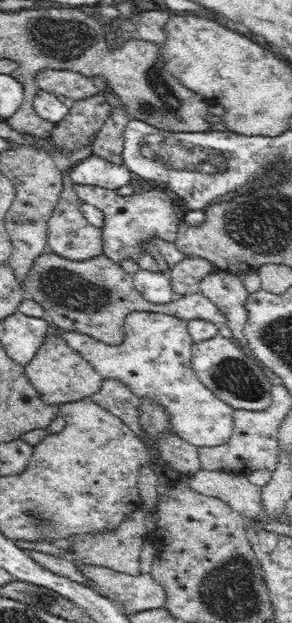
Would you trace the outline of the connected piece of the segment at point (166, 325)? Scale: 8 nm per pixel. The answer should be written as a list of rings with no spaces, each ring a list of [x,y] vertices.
[[[133,311],[127,315],[124,323],[124,339],[116,346],[92,338],[78,331],[63,331],[67,344],[83,355],[87,363],[102,376],[103,379],[120,381],[137,399],[150,398],[165,407],[169,413],[170,431],[195,447],[215,447],[225,444],[233,435],[234,409],[219,399],[192,369],[191,347],[194,343],[189,335],[187,321],[158,312]]]

